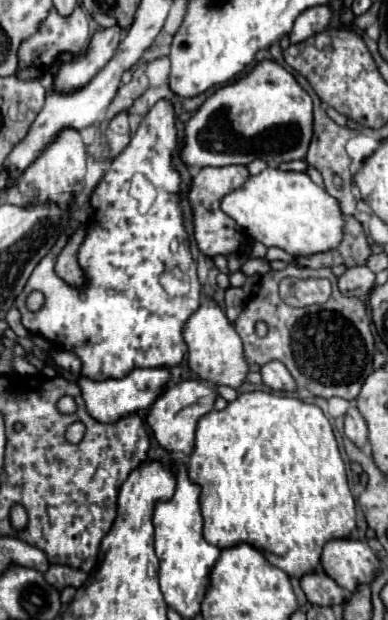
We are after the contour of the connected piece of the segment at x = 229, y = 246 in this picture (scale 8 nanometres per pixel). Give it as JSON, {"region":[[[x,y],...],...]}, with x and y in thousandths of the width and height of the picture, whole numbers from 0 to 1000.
{"region":[[[534,268],[534,271],[518,271],[513,281],[497,287],[492,306],[487,306],[487,323],[503,339],[503,358],[497,358],[503,387],[508,387],[513,403],[534,416],[554,416],[564,410],[570,413],[611,410],[611,406],[626,406],[626,400],[642,394],[637,374],[621,365],[611,365],[611,358],[570,339],[570,319],[575,319],[570,303],[616,303],[637,287],[642,287],[637,268],[575,268],[575,271]]]}

